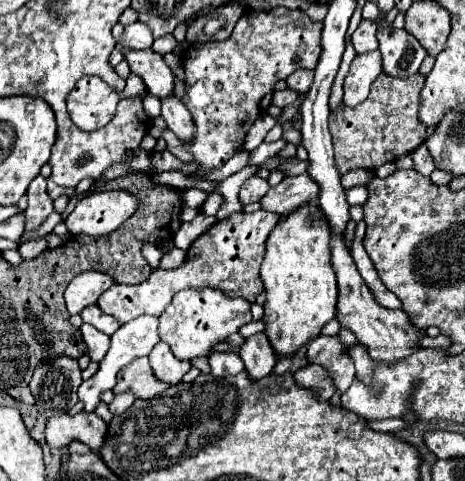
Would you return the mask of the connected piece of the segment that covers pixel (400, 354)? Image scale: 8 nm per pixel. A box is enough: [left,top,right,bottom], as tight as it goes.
[330,235,424,363]

